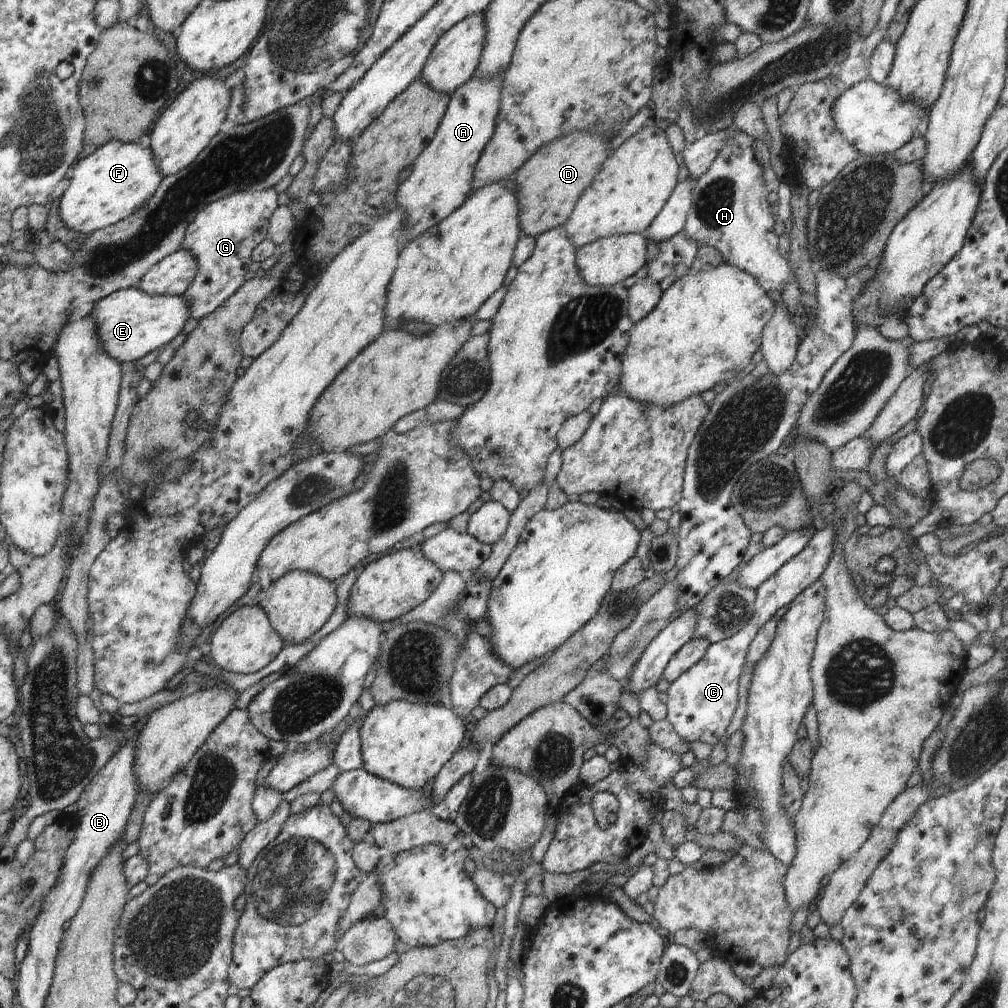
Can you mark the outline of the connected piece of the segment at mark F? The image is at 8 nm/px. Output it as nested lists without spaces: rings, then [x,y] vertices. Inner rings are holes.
[[[111,140],[72,167],[68,188],[59,199],[60,218],[71,231],[85,235],[99,231],[140,210],[154,196],[162,179],[149,148]]]

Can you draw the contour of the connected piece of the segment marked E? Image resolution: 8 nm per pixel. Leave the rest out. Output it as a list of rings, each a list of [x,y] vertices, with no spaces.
[[[135,287],[113,292],[96,301],[88,314],[94,321],[97,337],[102,341],[101,347],[120,364],[135,363],[153,350],[167,346],[182,332],[184,324],[190,318],[182,297],[149,295]]]

